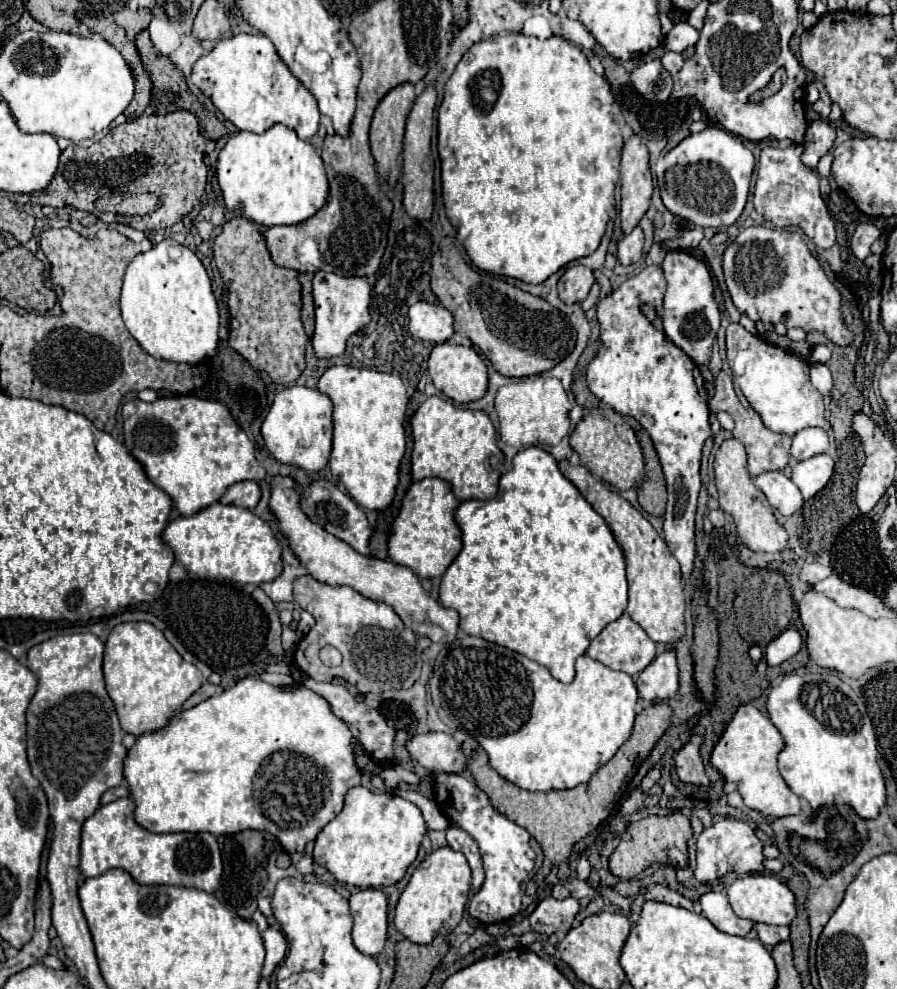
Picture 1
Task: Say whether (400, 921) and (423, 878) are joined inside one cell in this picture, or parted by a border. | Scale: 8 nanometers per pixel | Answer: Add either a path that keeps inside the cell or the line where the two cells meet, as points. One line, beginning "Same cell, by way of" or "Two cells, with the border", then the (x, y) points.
Same cell, by way of (403, 906)

